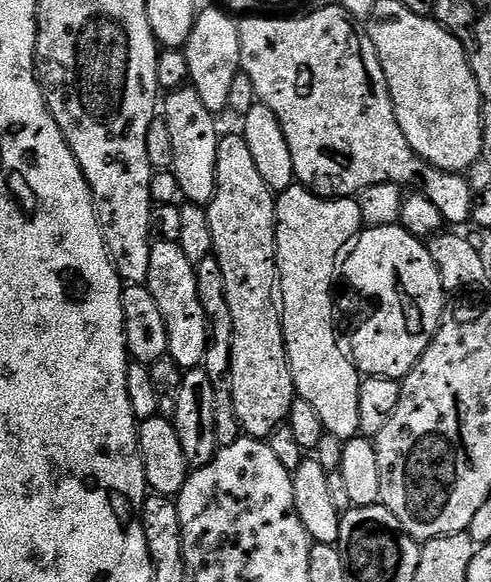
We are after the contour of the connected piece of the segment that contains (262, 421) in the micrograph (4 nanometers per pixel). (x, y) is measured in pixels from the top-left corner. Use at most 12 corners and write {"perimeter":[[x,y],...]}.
{"perimeter":[[241,134],[206,213],[232,310],[230,389],[266,440],[296,398],[275,193]]}

